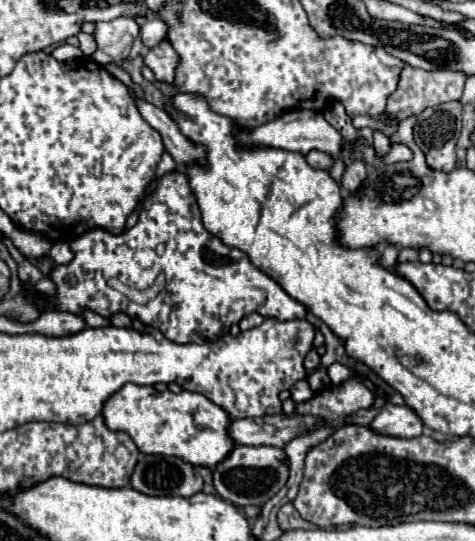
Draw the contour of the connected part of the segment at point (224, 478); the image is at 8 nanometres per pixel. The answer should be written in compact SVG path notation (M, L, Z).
M235 445L231 453L211 469L211 475L217 495L223 497L225 501L229 499L237 507L249 507L249 505L261 507L285 485L289 477L289 467L283 449L265 447L265 445L259 447Z

